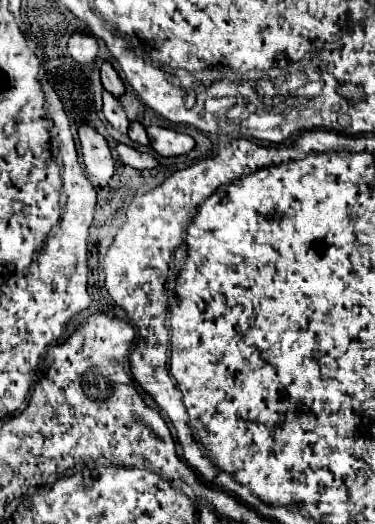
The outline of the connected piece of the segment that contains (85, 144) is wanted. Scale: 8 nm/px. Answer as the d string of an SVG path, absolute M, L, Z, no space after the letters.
M82 125L78 129L78 137L86 173L92 177L94 183L106 185L114 173L114 159L110 155L106 139L88 125Z

